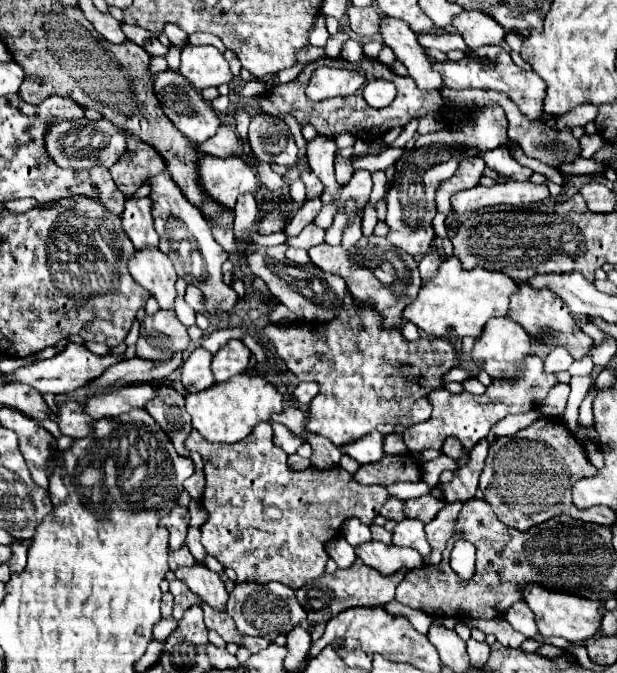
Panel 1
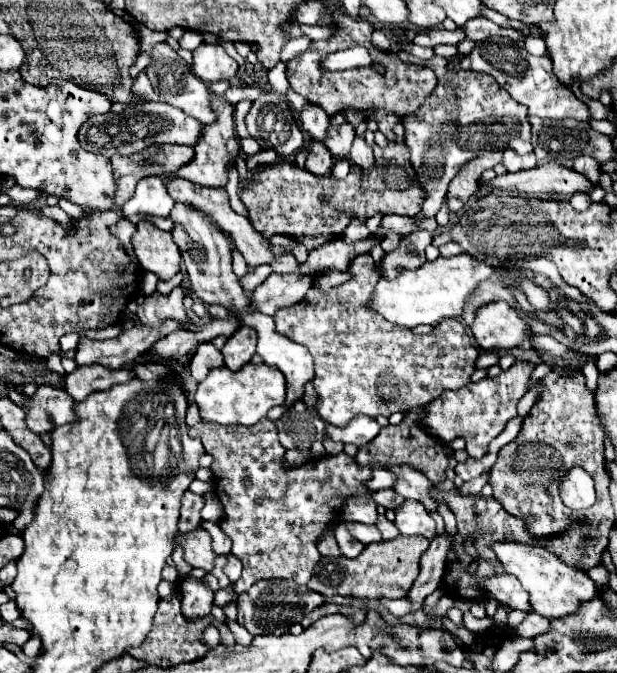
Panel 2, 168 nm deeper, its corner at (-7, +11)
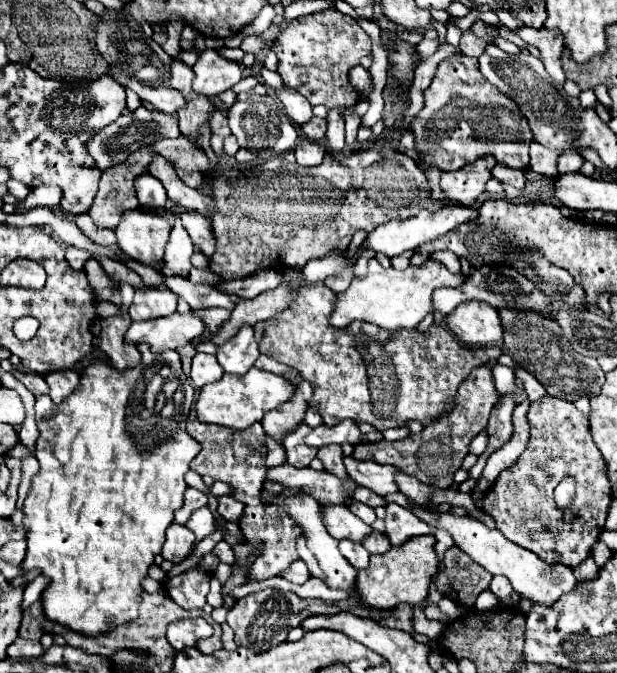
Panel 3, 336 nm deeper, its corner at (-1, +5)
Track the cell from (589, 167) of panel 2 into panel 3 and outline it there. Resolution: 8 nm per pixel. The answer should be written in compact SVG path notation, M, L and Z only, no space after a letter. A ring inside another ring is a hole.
M563 151L557 157L557 171L559 171L559 175L577 173L581 165L583 165L583 157L577 151Z

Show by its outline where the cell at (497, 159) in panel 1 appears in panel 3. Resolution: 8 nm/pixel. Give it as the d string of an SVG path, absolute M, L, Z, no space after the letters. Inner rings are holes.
M497 165L495 171L493 171L493 177L497 181L507 183L507 185L513 185L517 189L523 189L525 187L525 173L523 171L517 171L517 169L509 169L509 167Z

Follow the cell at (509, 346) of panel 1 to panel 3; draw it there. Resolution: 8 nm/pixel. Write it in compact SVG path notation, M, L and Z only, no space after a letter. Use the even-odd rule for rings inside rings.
M461 303L451 315L445 317L445 323L461 341L469 345L483 347L503 341L499 313L487 303Z

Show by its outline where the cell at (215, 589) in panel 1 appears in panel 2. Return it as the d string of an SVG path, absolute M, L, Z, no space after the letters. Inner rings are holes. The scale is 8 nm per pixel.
M197 529L193 533L185 533L185 535L177 535L177 545L181 545L185 549L183 559L191 565L191 567L199 567L205 573L211 573L215 567L215 557L217 553L213 551L211 545L211 537L203 531Z

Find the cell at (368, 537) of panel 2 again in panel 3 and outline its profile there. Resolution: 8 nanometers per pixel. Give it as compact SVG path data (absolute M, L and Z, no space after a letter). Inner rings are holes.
M325 503L323 511L321 511L321 519L323 519L327 531L335 539L351 539L351 541L361 543L363 537L367 533L371 533L371 527L367 523L363 523L361 519L357 519L355 515L351 515L347 505Z

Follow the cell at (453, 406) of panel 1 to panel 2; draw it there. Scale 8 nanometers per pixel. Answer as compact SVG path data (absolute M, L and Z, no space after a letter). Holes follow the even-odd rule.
M515 361L507 371L501 371L493 379L469 383L457 391L445 391L423 409L423 417L419 419L421 427L445 443L463 437L467 441L469 457L481 459L487 453L489 443L505 429L505 423L517 415L517 403L527 393L533 367L535 365L529 361Z

